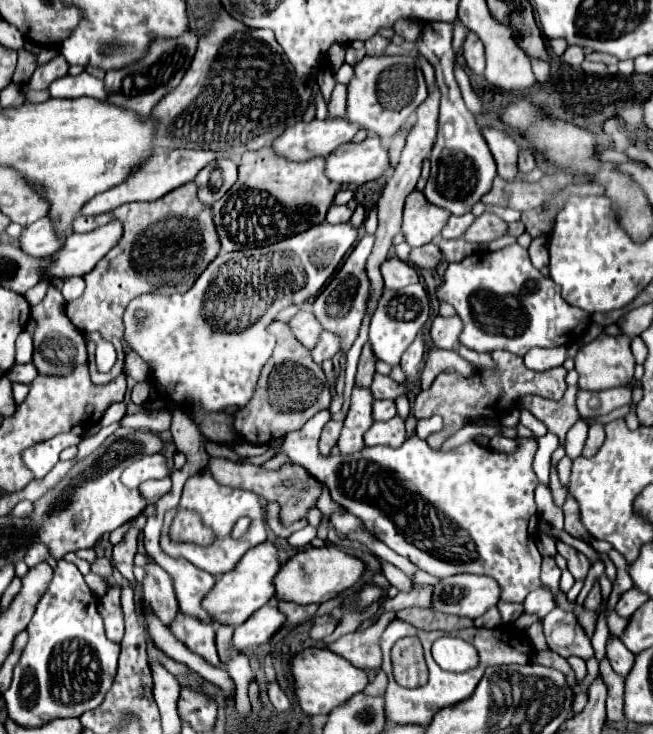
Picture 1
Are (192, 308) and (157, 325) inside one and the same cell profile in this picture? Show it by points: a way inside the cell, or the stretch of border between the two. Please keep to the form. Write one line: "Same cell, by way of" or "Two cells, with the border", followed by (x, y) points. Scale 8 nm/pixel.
Same cell, by way of (174, 316)

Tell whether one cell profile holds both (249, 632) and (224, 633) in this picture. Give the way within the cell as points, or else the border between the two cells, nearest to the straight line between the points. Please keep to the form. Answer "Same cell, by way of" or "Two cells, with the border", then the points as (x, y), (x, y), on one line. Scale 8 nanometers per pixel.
Two cells, with the border (234, 627), (234, 634), (232, 637), (232, 649), (235, 652)

